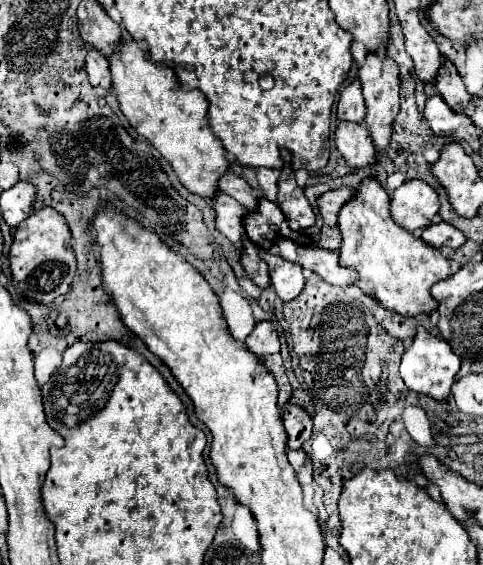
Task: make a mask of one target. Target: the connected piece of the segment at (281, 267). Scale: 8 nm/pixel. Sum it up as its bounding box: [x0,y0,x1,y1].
[260,249,306,301]

